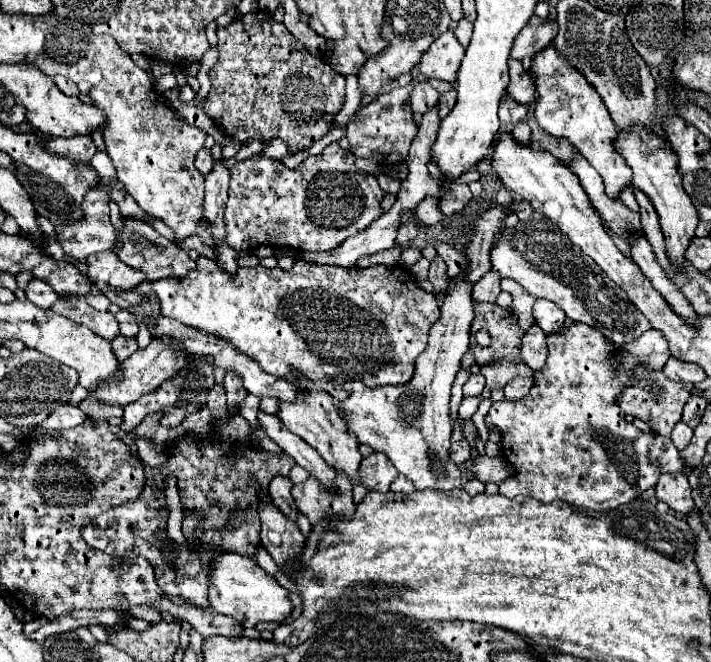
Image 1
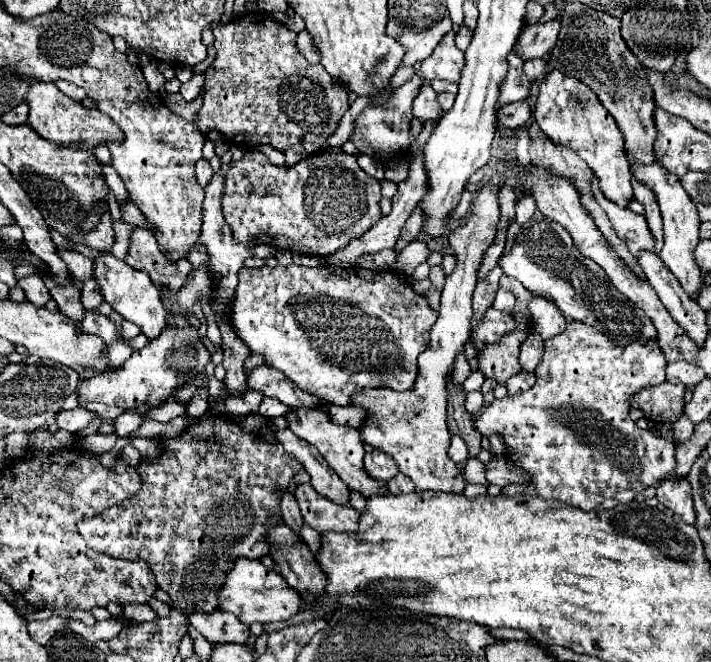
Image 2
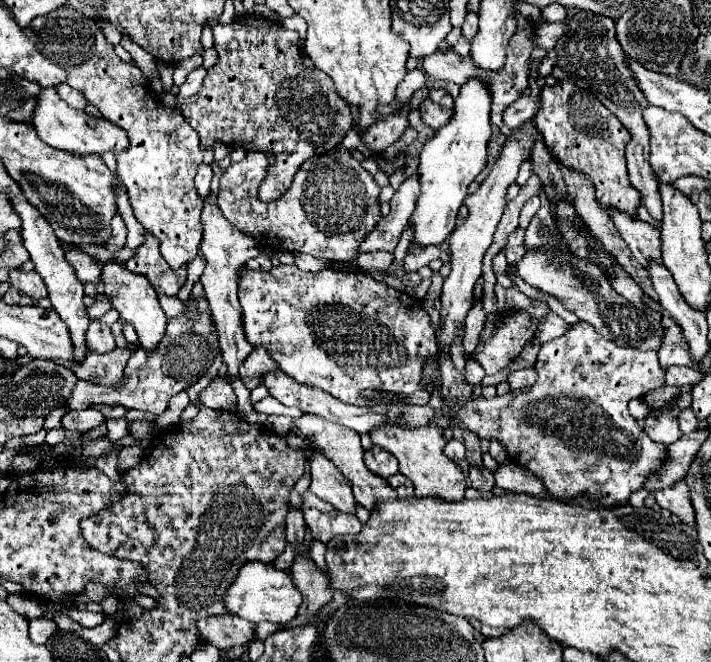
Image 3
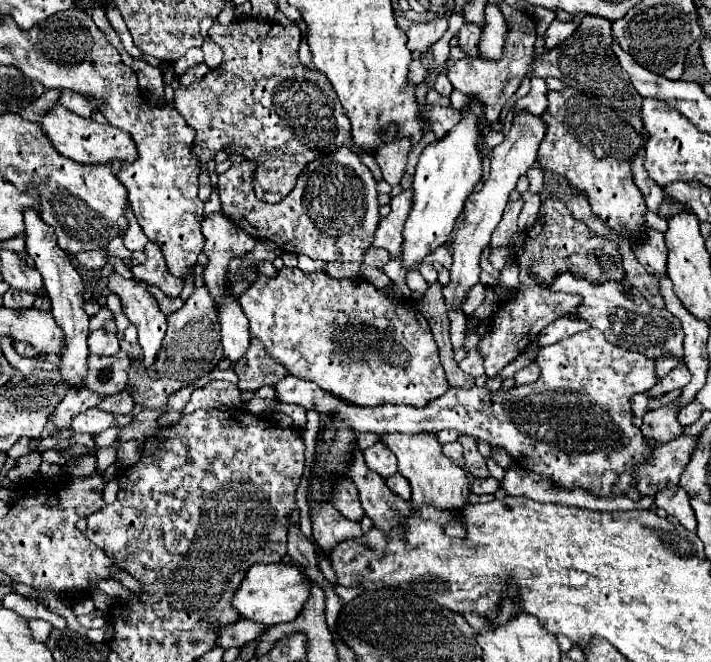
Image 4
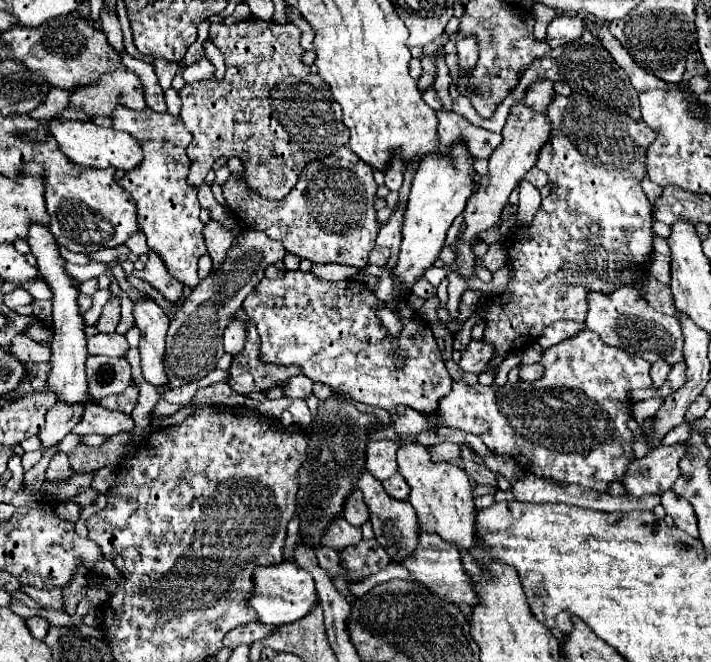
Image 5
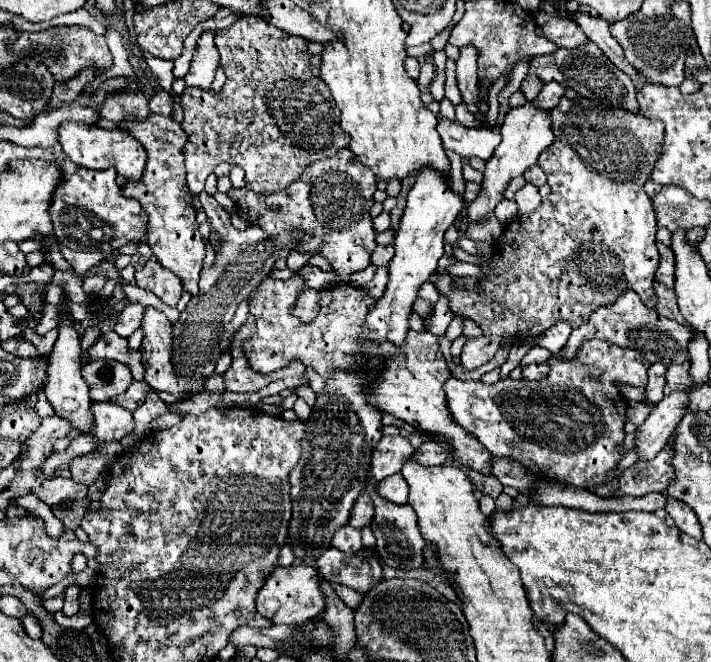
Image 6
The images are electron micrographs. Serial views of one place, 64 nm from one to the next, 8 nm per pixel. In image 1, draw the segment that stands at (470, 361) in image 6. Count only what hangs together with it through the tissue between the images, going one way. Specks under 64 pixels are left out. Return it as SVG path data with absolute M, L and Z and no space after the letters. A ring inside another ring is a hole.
M472 374L468 382L464 384L464 396L480 396L484 390L484 376L482 374Z

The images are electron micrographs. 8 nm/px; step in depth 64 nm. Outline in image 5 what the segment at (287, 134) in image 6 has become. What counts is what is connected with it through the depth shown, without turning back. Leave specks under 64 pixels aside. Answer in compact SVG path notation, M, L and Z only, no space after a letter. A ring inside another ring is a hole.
M248 18L230 26L214 22L210 24L210 40L224 54L224 80L192 82L178 92L182 100L180 118L194 136L186 150L192 160L192 174L188 174L188 182L194 186L202 184L204 176L220 156L238 156L244 160L248 186L262 198L282 200L290 194L308 162L332 156L336 148L348 144L350 132L342 120L342 108L334 100L328 84L318 74L312 74L310 66L302 64L300 58L304 50L300 46L300 30L294 24L288 22L282 26L258 18Z

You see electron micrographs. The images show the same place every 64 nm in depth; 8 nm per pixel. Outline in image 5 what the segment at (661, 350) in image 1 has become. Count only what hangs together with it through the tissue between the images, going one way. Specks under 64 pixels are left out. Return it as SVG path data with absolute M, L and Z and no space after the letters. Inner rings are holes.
M584 330L578 336L544 350L544 376L536 382L516 382L504 386L468 386L464 382L452 382L452 392L440 398L438 408L432 416L424 416L412 408L398 406L396 412L390 412L388 424L382 424L378 418L374 418L374 422L366 428L392 428L398 436L416 436L424 430L440 426L458 428L480 436L490 452L514 458L516 464L526 472L532 472L540 478L556 480L560 484L578 484L584 488L592 488L600 494L606 494L614 480L624 482L628 466L634 462L632 446L636 438L634 432L628 428L628 420L632 418L632 400L628 398L628 394L634 388L650 386L650 362L622 348L608 346L596 332ZM294 376L282 386L282 390L284 390L286 398L290 398L290 400L300 398L306 402L308 396L312 396L312 386L314 386L314 382L308 380L306 376Z

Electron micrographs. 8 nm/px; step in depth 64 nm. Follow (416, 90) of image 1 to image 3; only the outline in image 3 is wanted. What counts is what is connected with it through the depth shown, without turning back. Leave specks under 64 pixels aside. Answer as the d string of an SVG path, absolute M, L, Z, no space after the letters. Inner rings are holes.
M424 98L422 106L420 106L420 118L422 122L426 122L430 128L440 128L448 122L448 116L452 114L452 108L444 108L436 102L432 102L430 98Z

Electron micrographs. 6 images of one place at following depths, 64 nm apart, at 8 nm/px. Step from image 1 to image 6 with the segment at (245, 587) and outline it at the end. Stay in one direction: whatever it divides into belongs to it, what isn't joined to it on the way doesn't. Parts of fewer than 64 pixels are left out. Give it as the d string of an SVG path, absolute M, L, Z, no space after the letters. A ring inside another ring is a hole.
M292 564L288 568L276 566L256 596L256 610L272 624L304 624L306 620L316 618L324 610L324 598L318 588L318 572L304 564Z

